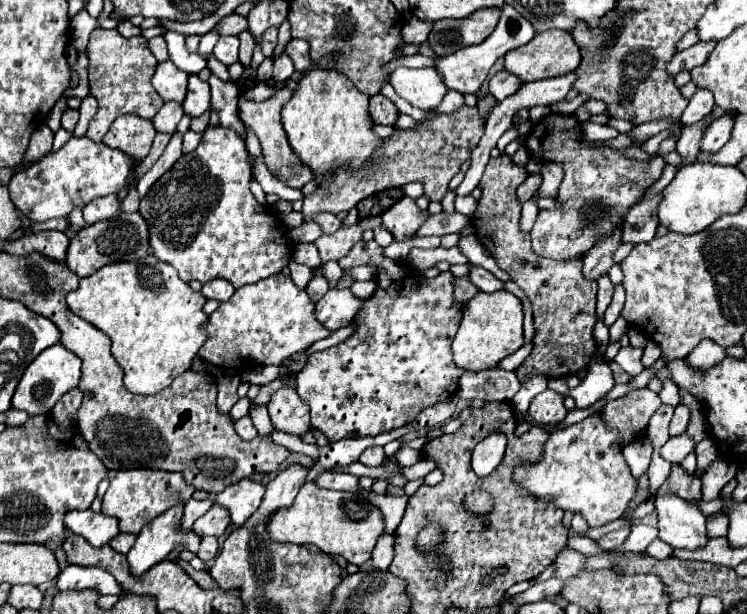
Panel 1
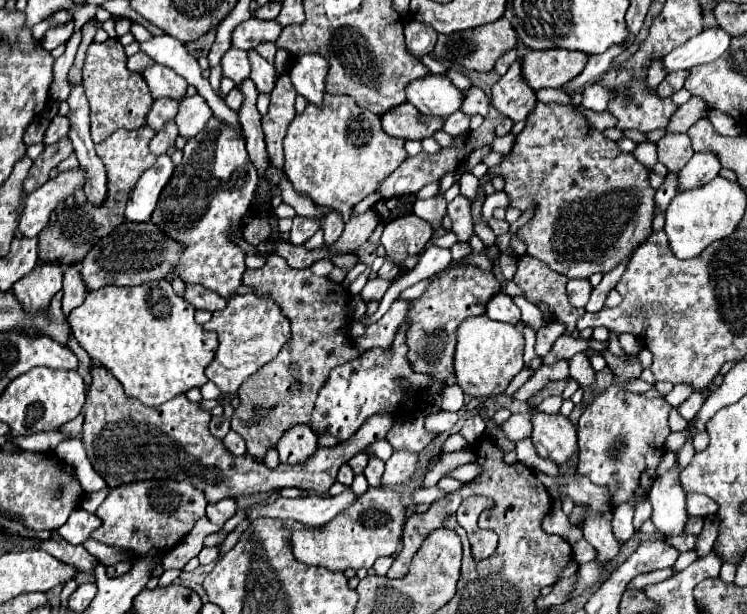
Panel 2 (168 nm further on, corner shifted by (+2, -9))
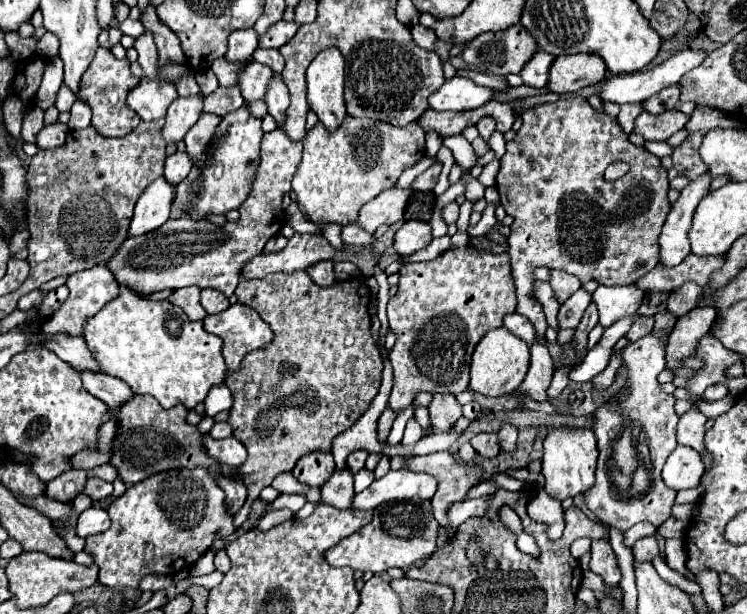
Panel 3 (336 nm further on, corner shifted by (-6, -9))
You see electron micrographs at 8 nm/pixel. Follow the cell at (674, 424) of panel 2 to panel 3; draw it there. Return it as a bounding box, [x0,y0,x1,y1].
[663,446,705,492]

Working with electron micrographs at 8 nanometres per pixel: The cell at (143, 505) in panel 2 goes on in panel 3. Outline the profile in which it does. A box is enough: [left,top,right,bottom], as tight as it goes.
[85,468,237,588]

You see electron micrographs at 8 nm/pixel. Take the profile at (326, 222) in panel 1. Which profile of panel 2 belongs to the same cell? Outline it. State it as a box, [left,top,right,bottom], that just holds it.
[323,212,343,244]

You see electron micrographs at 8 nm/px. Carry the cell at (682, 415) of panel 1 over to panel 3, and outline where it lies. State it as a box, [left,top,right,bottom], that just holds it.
[705,384,727,402]

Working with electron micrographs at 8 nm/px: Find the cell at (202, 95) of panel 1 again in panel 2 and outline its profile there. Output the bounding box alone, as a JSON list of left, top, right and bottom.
[175,94,213,138]

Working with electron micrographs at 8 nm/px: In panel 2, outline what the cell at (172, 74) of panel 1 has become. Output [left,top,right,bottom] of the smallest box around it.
[143,64,187,100]

